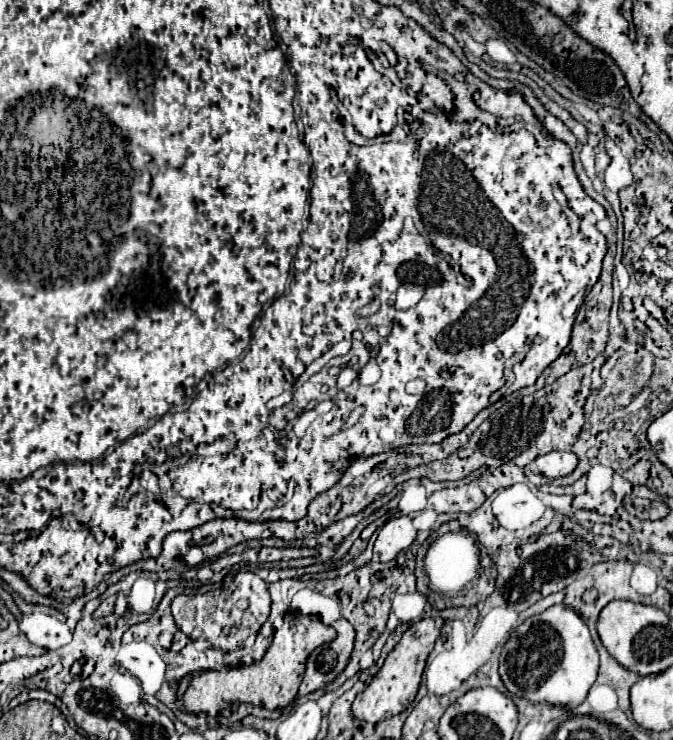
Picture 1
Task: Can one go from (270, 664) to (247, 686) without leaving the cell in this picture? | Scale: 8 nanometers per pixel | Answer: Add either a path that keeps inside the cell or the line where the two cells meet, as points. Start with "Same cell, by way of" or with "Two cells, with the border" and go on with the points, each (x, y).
Same cell, by way of (265, 683)

